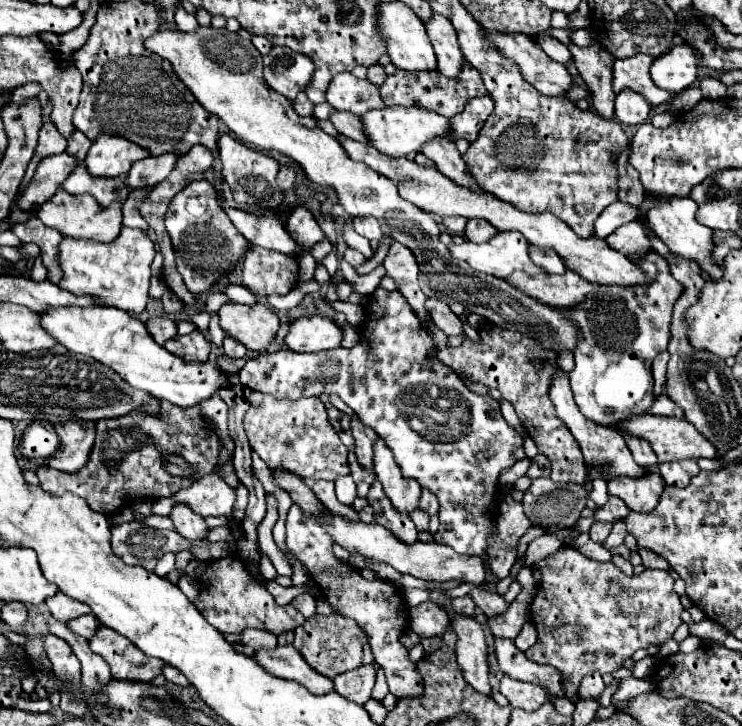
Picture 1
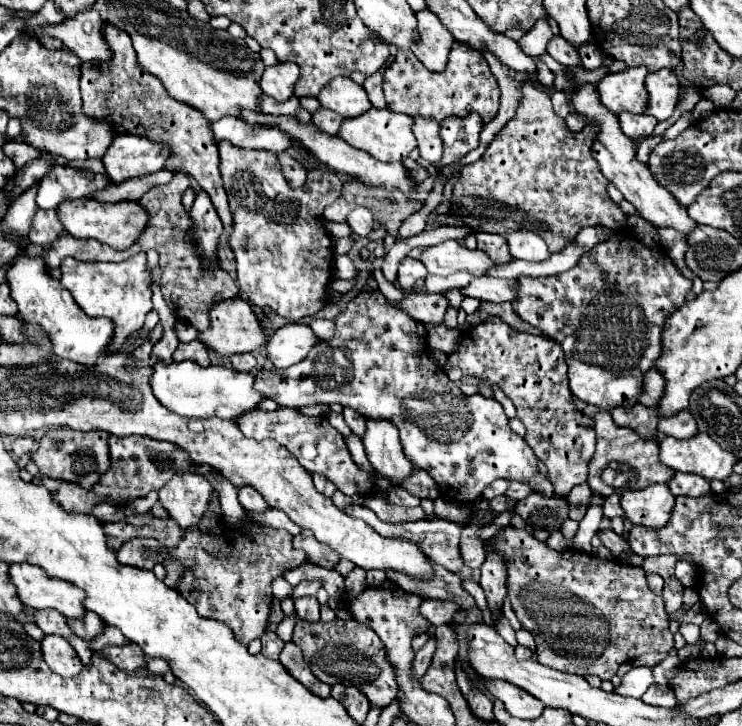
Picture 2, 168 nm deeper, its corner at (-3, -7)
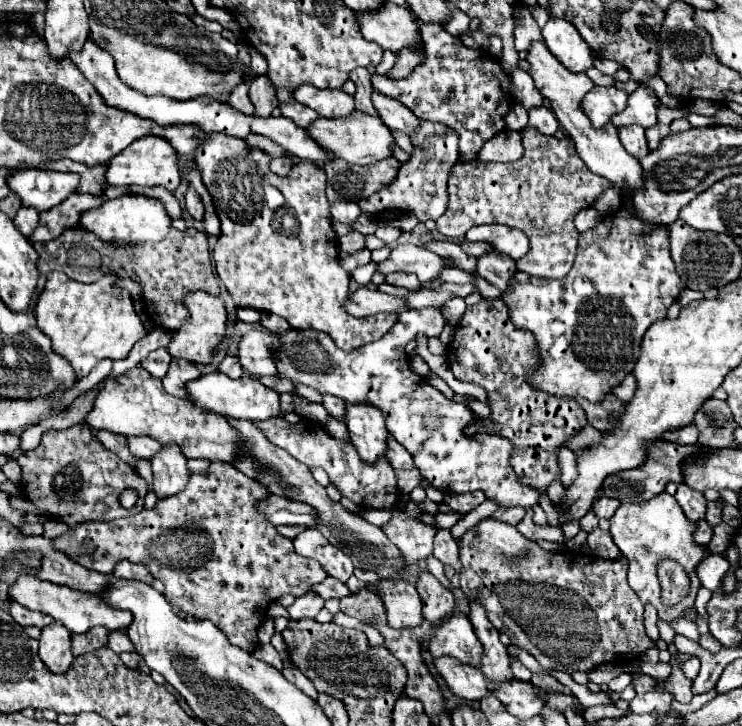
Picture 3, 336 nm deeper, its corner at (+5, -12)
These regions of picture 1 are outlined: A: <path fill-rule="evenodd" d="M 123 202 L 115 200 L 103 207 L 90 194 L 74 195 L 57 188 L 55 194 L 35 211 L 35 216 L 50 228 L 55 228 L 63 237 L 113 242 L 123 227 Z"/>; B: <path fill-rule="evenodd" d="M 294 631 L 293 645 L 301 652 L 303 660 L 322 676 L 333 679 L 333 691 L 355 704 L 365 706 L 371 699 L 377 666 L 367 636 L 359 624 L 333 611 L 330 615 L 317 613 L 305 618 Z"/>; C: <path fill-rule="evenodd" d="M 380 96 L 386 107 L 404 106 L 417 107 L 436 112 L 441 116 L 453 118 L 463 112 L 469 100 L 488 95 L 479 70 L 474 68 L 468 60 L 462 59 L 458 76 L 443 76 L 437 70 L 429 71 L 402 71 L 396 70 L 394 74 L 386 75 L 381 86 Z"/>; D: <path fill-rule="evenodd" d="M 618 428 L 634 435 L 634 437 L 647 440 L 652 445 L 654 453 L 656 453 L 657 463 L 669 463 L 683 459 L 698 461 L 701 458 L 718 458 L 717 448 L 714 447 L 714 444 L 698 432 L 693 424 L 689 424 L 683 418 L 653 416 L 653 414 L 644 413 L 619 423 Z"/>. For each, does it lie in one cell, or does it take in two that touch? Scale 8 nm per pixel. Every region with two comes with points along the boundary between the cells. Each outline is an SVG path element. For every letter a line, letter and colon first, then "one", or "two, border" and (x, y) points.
A: one
B: two, border (375, 666), (373, 664), (362, 664), (354, 669), (339, 673), (333, 679)
C: one
D: one

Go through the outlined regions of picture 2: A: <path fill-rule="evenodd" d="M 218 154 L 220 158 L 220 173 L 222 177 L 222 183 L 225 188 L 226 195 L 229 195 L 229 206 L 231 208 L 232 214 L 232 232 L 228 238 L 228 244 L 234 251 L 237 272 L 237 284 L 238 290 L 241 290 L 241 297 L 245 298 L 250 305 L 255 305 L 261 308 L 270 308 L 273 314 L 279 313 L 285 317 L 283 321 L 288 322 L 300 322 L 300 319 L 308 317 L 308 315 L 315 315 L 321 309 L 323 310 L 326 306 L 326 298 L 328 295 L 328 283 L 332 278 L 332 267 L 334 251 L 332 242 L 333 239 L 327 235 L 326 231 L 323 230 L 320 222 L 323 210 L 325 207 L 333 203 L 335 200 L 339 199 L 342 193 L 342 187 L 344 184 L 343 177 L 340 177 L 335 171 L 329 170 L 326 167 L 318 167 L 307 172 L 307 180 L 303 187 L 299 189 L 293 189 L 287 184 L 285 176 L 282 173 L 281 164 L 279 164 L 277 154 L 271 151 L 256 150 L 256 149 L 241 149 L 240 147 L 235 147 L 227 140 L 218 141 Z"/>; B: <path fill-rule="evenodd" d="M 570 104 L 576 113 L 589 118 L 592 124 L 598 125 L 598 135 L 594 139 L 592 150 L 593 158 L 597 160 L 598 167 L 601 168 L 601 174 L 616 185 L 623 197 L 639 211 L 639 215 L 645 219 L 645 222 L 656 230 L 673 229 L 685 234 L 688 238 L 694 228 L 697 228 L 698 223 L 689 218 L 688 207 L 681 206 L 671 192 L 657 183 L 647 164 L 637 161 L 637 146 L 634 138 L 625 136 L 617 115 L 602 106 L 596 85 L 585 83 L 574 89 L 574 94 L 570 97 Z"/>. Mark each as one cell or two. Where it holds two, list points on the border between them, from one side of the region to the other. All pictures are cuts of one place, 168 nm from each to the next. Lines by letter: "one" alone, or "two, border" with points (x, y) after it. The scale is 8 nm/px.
A: one
B: one

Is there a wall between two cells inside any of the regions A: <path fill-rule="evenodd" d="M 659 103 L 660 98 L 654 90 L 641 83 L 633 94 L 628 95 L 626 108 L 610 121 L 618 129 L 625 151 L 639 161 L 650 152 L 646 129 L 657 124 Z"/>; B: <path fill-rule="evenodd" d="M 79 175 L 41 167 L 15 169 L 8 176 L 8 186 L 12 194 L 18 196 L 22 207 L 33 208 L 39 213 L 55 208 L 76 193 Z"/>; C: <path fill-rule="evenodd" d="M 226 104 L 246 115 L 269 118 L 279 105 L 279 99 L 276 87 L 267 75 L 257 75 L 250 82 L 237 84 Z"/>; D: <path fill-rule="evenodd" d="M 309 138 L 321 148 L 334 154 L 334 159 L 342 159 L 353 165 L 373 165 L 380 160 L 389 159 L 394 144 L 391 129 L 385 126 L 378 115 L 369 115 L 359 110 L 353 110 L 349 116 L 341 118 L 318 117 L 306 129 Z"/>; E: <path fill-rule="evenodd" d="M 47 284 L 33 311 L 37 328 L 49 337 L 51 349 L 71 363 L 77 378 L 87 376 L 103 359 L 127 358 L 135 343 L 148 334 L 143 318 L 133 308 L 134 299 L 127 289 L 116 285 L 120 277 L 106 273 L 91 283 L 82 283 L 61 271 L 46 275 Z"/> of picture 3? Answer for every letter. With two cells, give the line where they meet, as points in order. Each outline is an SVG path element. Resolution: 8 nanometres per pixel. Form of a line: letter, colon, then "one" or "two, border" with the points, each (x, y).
A: two, border (617, 128), (638, 124), (645, 129)
B: one
C: two, border (248, 82), (247, 95), (253, 106), (252, 115)
D: one
E: one

